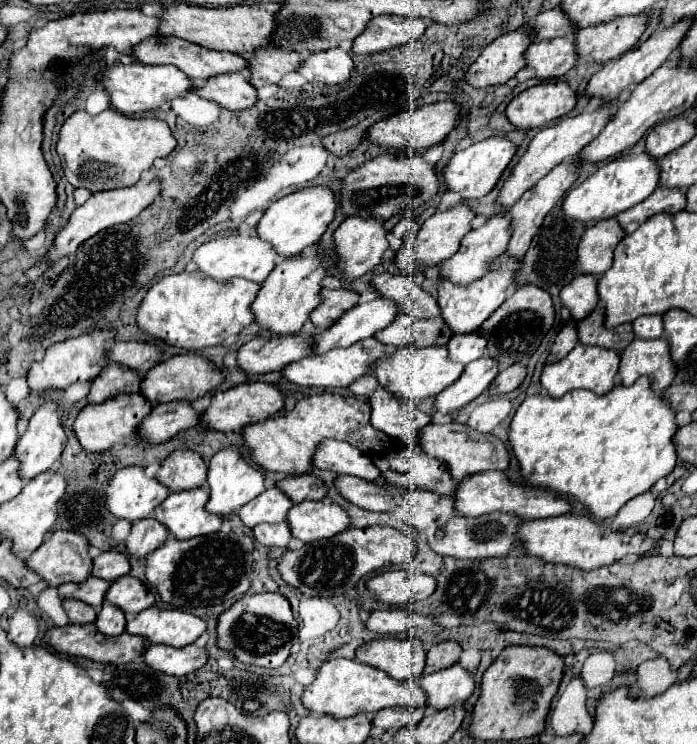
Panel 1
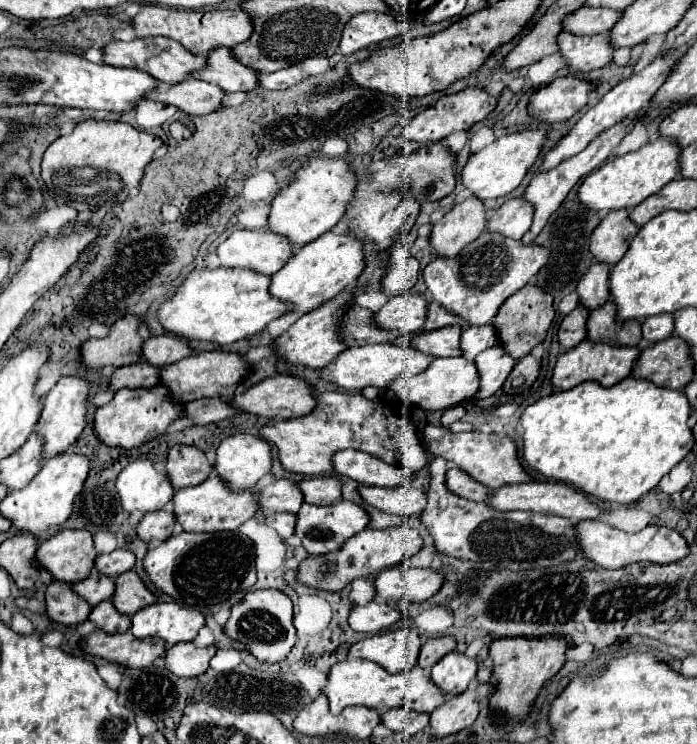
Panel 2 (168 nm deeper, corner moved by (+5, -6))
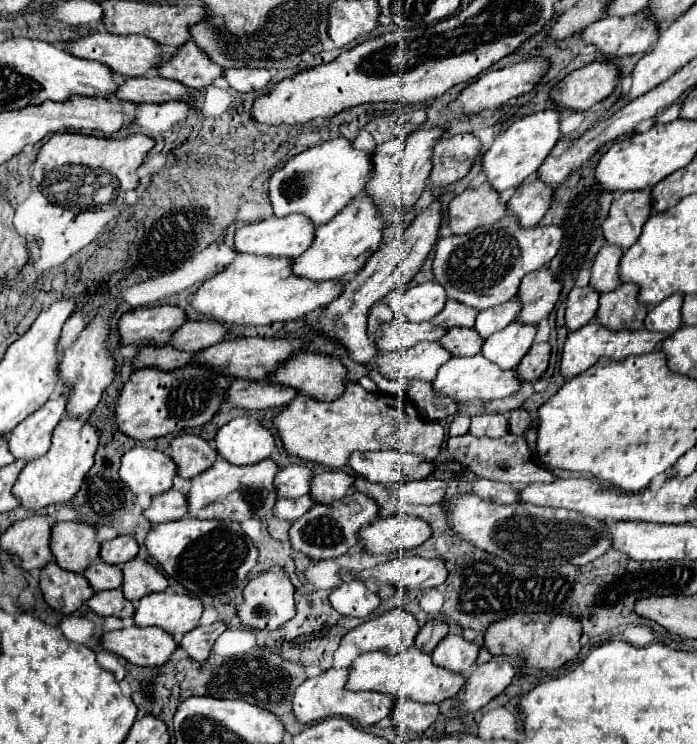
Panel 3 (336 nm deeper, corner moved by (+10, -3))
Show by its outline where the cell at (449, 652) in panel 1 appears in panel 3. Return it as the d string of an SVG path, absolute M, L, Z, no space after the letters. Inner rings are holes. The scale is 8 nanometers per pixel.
M428 621L420 633L416 635L416 647L420 651L426 651L428 655L434 651L434 647L448 635L448 623L446 621Z

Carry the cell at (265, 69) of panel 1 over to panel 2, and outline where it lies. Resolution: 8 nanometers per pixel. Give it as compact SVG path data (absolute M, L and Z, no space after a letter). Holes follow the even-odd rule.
M229 48L211 50L207 54L207 66L203 70L195 70L191 76L203 82L213 82L221 86L223 92L249 92L257 86L255 70L239 64Z

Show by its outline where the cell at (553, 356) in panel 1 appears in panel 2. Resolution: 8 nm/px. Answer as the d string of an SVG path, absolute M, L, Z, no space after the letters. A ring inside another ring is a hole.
M579 304L573 312L569 312L563 318L559 332L557 332L561 346L565 346L569 350L587 336L587 316L589 316L589 310L583 304Z

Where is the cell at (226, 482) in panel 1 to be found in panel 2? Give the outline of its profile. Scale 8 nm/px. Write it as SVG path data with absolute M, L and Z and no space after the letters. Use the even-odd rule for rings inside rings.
M233 434L221 440L215 458L219 474L231 490L255 490L259 478L271 470L271 446L253 434Z

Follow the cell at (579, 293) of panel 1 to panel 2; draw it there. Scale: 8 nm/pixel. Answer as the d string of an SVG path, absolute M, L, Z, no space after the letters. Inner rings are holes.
M595 262L587 270L587 274L579 280L577 292L579 300L585 308L595 310L609 300L609 266L605 262Z

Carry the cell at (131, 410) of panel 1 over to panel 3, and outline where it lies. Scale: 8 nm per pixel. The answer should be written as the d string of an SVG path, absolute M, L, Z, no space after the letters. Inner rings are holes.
M192 363L166 373L158 369L138 369L130 375L128 383L122 387L116 399L116 425L124 435L138 441L176 433L186 427L200 427L210 417L214 417L218 407L224 403L224 395L230 383L230 377Z

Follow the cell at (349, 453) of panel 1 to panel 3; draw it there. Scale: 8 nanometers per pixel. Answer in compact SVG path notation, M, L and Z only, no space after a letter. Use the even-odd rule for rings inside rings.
M354 451L348 459L348 465L360 477L382 485L426 479L434 469L430 461L408 453L402 455L398 451Z

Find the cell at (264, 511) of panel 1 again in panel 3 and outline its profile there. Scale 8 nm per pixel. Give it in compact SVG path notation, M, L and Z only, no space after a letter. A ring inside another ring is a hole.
M288 465L276 473L274 487L280 499L298 499L302 495L308 495L310 491L310 479L312 469L306 465Z

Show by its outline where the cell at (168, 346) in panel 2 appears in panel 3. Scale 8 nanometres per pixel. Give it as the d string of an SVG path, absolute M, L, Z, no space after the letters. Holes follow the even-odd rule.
M190 321L190 323L184 323L178 331L174 331L170 345L178 351L198 353L224 339L226 339L226 327L222 327L222 323Z

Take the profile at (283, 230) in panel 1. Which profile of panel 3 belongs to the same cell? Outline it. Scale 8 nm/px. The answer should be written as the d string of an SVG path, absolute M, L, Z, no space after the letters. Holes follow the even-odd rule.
M344 137L310 147L292 155L282 169L270 177L270 203L276 217L300 213L306 215L314 227L328 223L340 209L344 209L372 177L372 151L358 151Z

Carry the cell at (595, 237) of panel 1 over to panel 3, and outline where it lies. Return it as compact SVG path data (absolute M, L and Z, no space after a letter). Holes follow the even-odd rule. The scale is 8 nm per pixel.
M650 189L628 191L612 201L610 213L602 223L604 237L610 245L628 249L650 217Z

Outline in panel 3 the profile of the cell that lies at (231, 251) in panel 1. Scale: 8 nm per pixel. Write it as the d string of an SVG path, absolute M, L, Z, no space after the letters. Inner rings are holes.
M288 215L288 217L270 217L260 223L250 223L240 229L236 229L234 235L234 251L236 253L252 253L252 255L264 255L264 257L286 257L286 259L296 259L310 247L314 237L314 225L306 223L302 215Z

